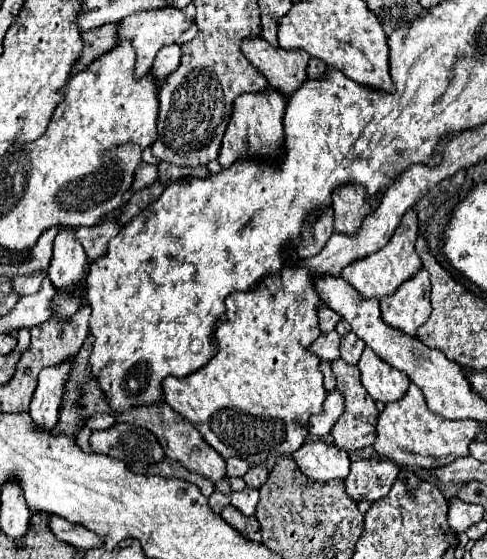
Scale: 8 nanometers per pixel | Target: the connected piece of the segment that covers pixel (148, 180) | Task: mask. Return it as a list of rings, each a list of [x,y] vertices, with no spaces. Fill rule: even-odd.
[[[141,163],[139,165],[139,171],[135,171],[135,181],[133,181],[133,191],[141,191],[143,187],[151,185],[153,181],[157,179],[157,167],[155,165],[147,165],[147,163]]]

